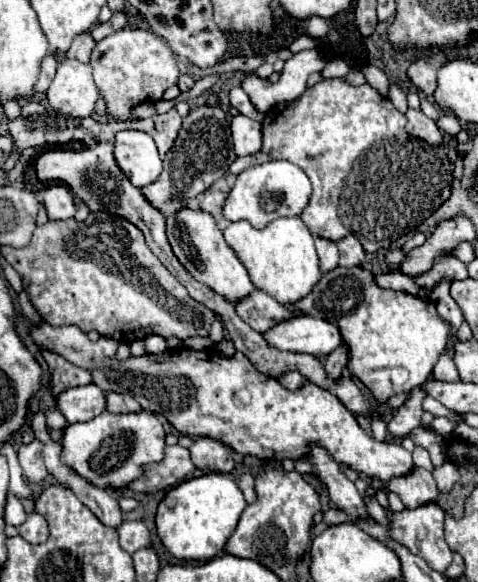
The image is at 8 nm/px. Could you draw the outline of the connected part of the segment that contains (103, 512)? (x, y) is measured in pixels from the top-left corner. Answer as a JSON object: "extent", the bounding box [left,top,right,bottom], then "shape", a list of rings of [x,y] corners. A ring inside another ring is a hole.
{"extent":[32,412,122,528],"shape":[[[42,412],[34,414],[32,418],[32,430],[36,434],[36,438],[44,444],[44,462],[48,472],[54,476],[54,480],[66,488],[70,488],[84,506],[88,506],[102,524],[110,526],[110,528],[118,528],[122,524],[122,510],[118,506],[118,500],[114,498],[114,494],[110,494],[108,490],[102,488],[94,488],[94,484],[90,484],[88,480],[82,480],[82,476],[78,476],[72,468],[66,468],[66,464],[62,464],[62,446],[58,442],[54,442],[48,434],[46,428],[46,418]]]}

